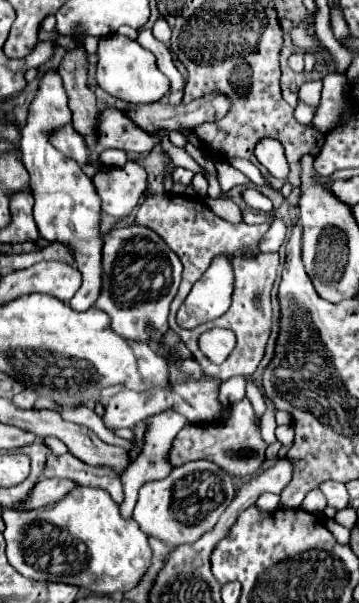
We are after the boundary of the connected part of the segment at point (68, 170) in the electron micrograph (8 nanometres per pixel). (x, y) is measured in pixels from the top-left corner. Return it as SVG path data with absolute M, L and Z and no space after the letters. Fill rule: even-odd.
M42 73L38 93L30 105L28 123L22 129L22 163L30 173L30 189L34 197L34 221L38 225L40 237L52 243L62 243L74 249L76 269L82 273L82 287L70 301L70 307L76 311L86 311L94 307L96 297L100 297L102 289L102 265L100 265L100 249L104 245L100 231L100 197L92 179L80 169L80 165L68 157L64 157L58 149L48 143L48 131L58 129L70 123L70 109L66 103L66 93L62 87L62 79L58 73Z

